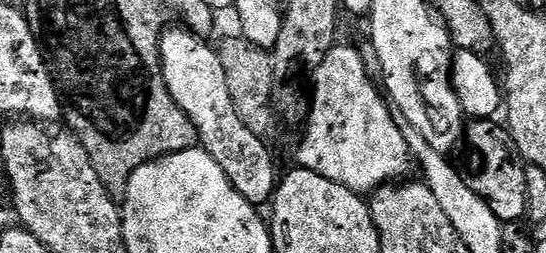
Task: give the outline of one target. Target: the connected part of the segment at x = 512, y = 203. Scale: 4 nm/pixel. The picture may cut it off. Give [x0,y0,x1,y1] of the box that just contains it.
[467,119,528,223]

